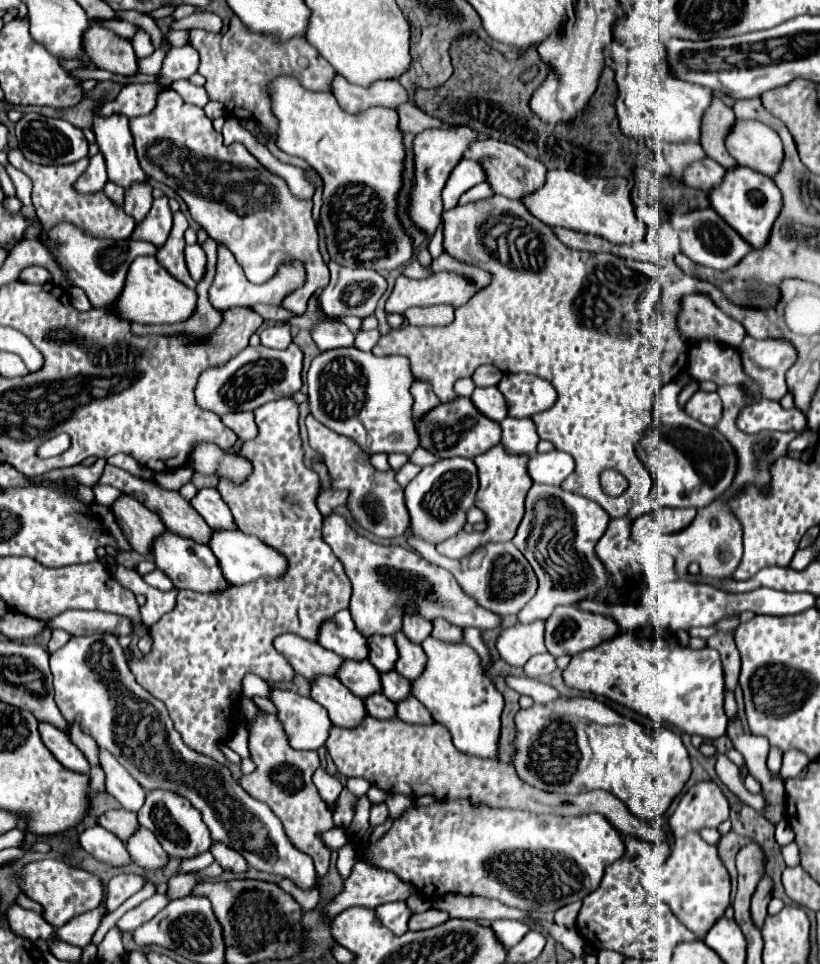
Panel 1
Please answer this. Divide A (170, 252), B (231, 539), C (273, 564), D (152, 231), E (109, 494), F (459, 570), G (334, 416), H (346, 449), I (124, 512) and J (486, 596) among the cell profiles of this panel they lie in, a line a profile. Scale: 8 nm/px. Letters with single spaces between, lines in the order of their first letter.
A
B C
D
E
F J
G
H
I

